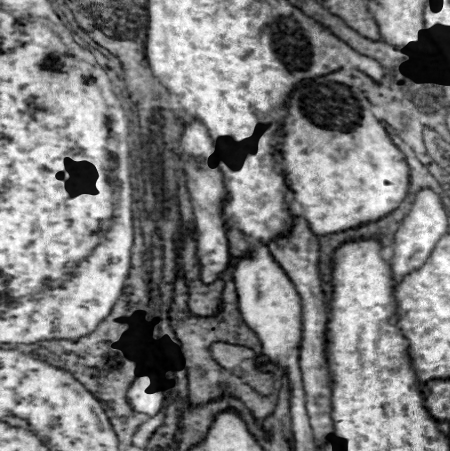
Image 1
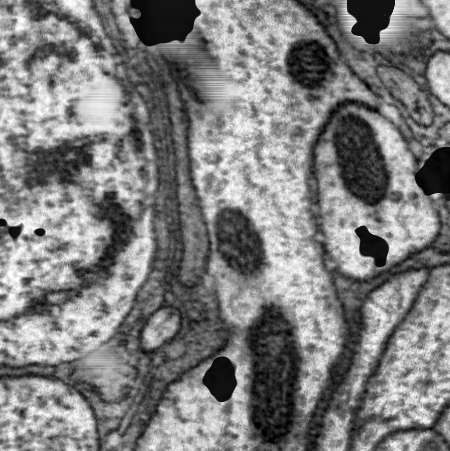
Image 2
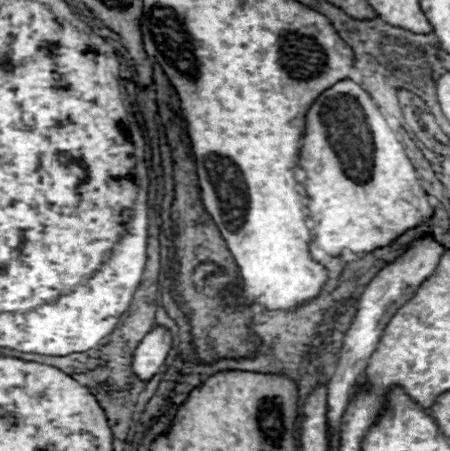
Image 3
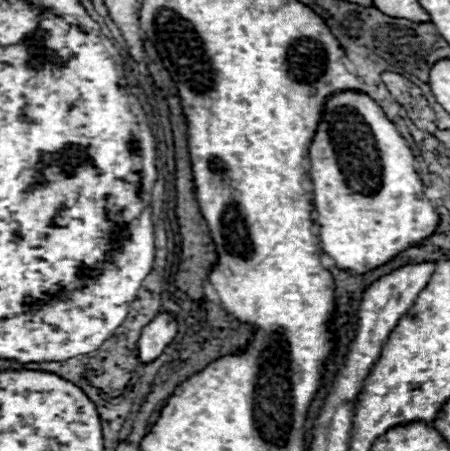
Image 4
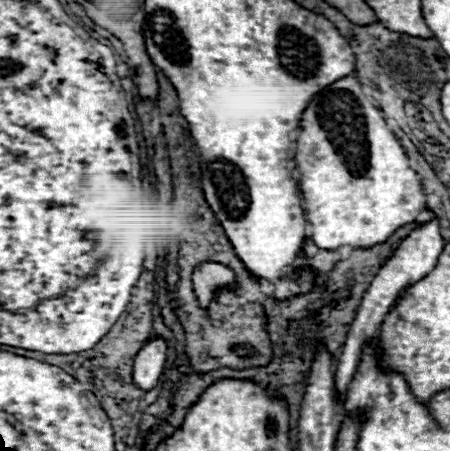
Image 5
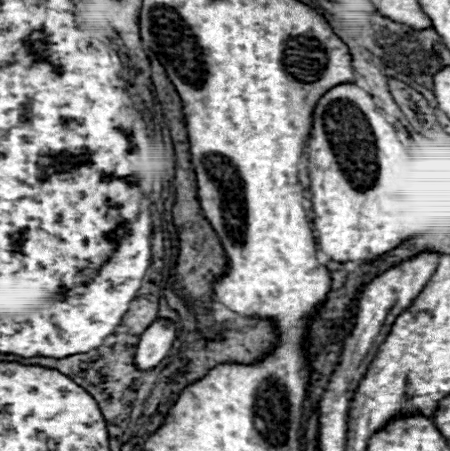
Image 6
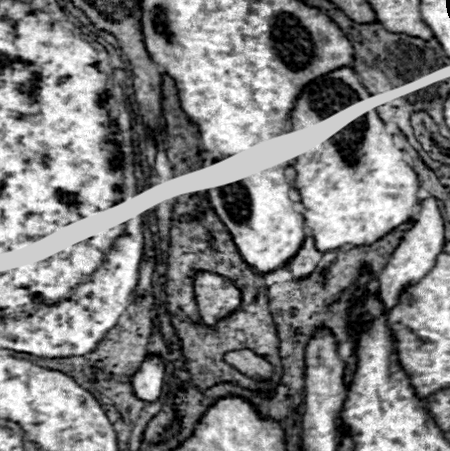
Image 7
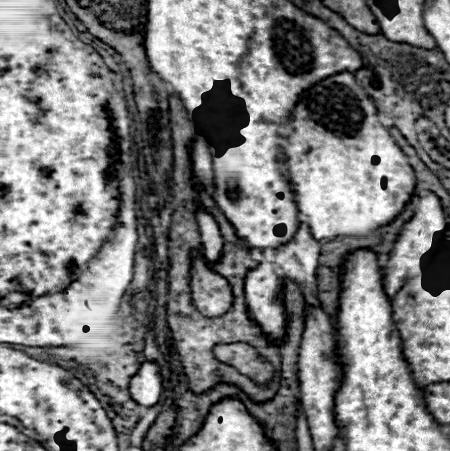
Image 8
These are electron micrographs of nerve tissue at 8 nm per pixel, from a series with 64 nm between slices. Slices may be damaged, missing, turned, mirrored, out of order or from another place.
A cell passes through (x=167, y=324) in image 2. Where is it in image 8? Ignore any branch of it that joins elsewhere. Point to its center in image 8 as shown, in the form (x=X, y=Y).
(x=146, y=388)

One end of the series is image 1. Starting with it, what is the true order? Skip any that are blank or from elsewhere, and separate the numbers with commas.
1, 8, 7, 5, 3, 6, 4, 2

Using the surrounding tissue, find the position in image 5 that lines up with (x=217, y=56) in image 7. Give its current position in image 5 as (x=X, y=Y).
(x=220, y=65)

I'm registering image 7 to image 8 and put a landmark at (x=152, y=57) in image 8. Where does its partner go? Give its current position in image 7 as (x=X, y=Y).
(x=149, y=49)

